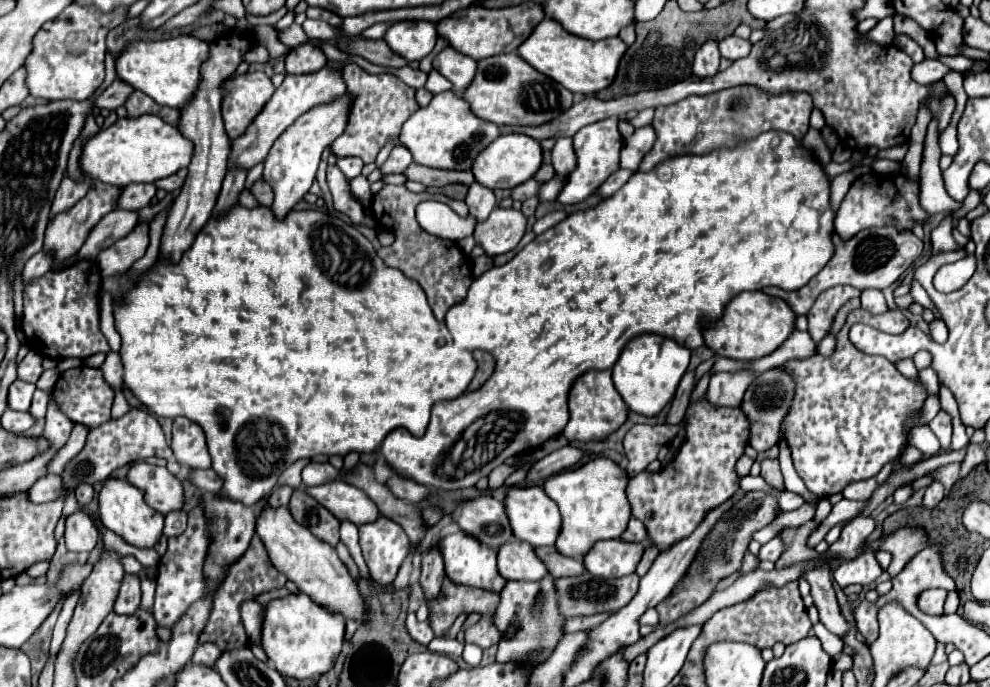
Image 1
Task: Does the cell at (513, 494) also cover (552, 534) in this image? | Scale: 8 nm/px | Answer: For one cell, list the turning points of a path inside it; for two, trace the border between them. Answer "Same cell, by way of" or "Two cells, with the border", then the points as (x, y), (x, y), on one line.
Same cell, by way of (516, 505)

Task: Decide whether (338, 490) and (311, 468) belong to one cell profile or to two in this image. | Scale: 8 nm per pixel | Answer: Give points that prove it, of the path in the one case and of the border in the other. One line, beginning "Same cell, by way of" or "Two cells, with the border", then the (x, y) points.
Two cells, with the border (304, 487), (315, 487), (318, 485), (323, 485), (324, 483), (329, 483), (330, 481), (335, 481), (339, 478)

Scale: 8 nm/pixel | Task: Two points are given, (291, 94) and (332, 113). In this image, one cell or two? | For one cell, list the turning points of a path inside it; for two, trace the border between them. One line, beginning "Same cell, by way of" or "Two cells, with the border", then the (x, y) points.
Two cells, with the border (291, 125), (294, 124), (294, 121), (298, 120), (298, 117), (309, 112), (316, 105), (327, 104), (334, 97), (347, 92)

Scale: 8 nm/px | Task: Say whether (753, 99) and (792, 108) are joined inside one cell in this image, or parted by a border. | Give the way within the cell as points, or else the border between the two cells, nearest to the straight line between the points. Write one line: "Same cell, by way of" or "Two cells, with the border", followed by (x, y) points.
Same cell, by way of (772, 105), (791, 107)

